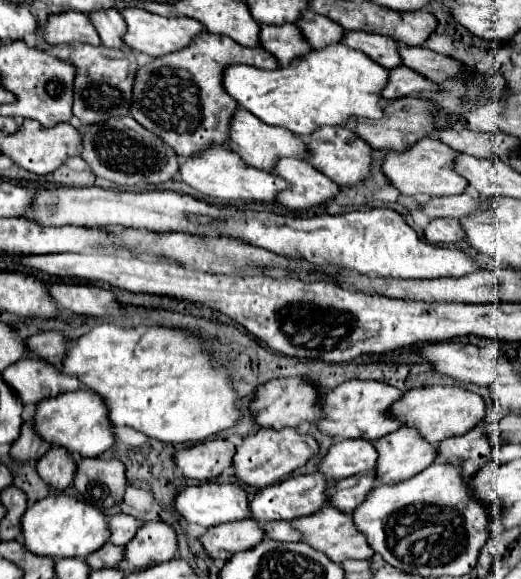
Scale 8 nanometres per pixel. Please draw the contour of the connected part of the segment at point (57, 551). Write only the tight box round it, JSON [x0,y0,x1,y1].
[21,495,111,557]

